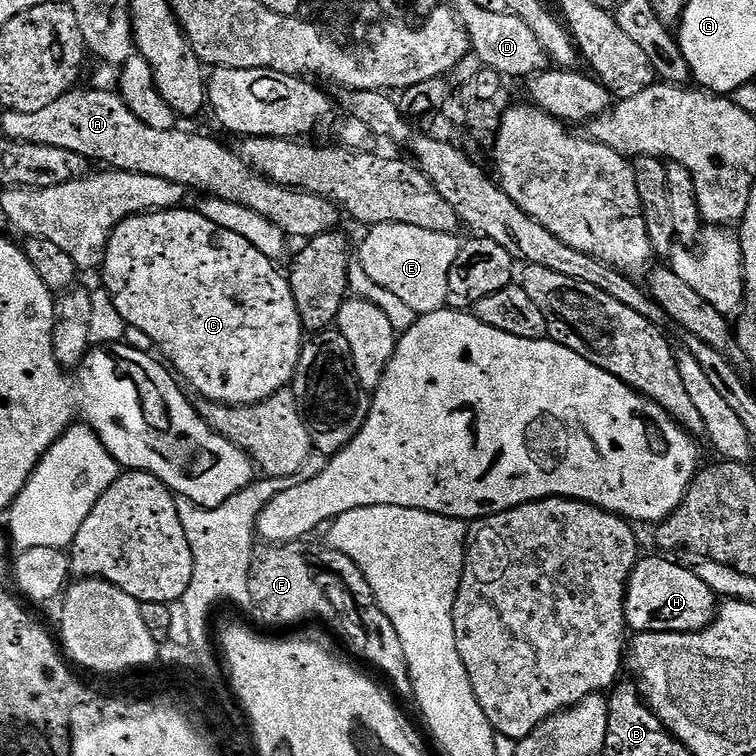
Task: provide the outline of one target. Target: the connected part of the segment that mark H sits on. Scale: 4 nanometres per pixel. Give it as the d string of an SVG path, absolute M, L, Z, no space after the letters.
M648 556L637 559L628 580L624 613L633 633L641 632L700 632L716 620L718 597L698 578L690 574L675 559Z

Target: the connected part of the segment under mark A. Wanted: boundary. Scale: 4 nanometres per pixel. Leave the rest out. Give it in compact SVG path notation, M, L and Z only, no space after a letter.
M77 87L69 90L58 98L58 102L50 102L42 110L34 110L34 114L5 111L3 135L10 140L25 140L28 144L41 144L42 146L58 146L62 150L74 150L74 154L82 154L90 162L101 160L101 165L111 166L117 172L133 172L146 174L154 178L166 178L175 184L183 184L185 189L201 188L204 194L211 194L222 198L226 202L234 202L262 214L274 226L284 231L285 236L295 238L304 236L311 238L321 236L324 232L333 231L342 217L341 209L335 204L324 200L318 194L304 192L301 188L287 188L276 184L266 177L258 175L252 168L245 164L235 147L227 148L220 140L212 136L195 136L192 132L183 132L180 126L170 130L156 130L148 126L137 114L130 110L120 96L119 91L107 92L104 88Z

